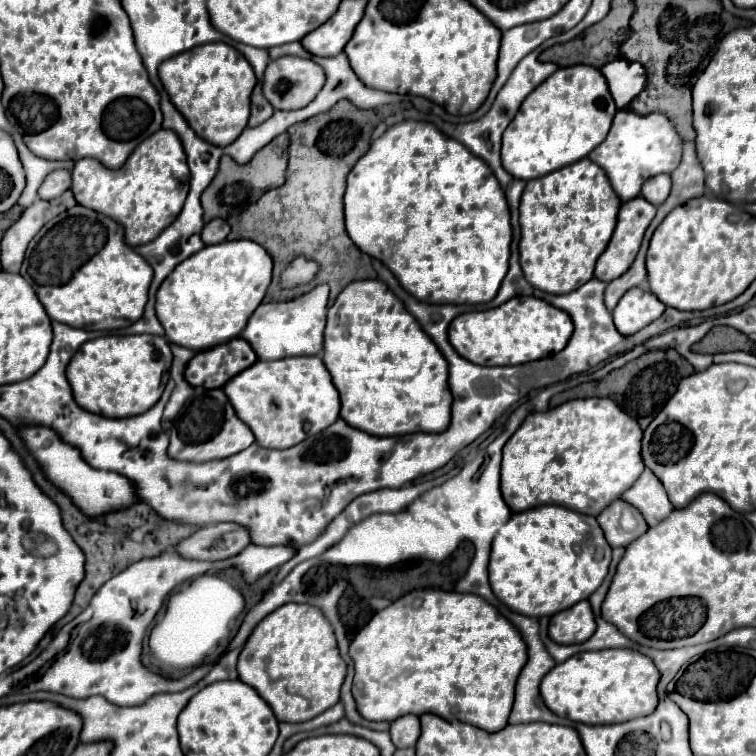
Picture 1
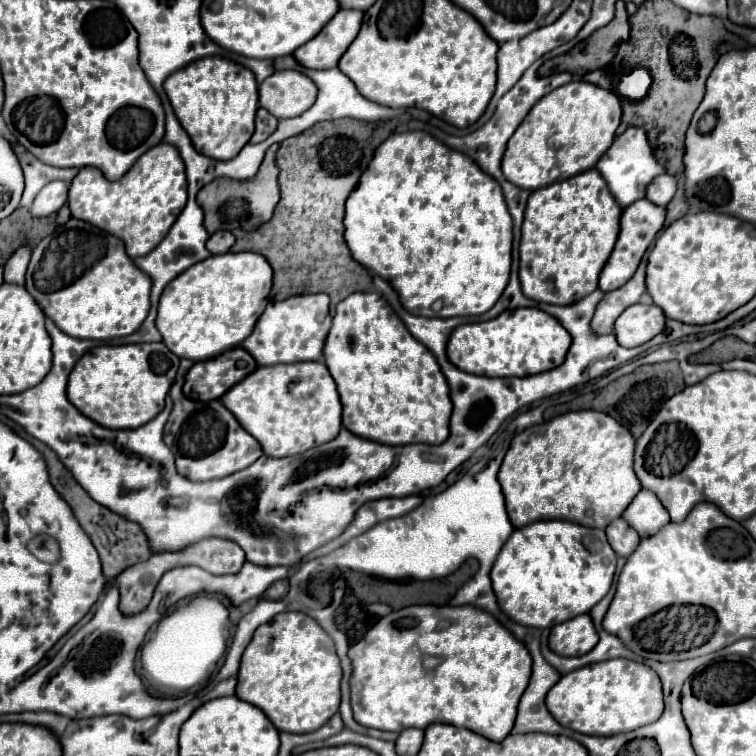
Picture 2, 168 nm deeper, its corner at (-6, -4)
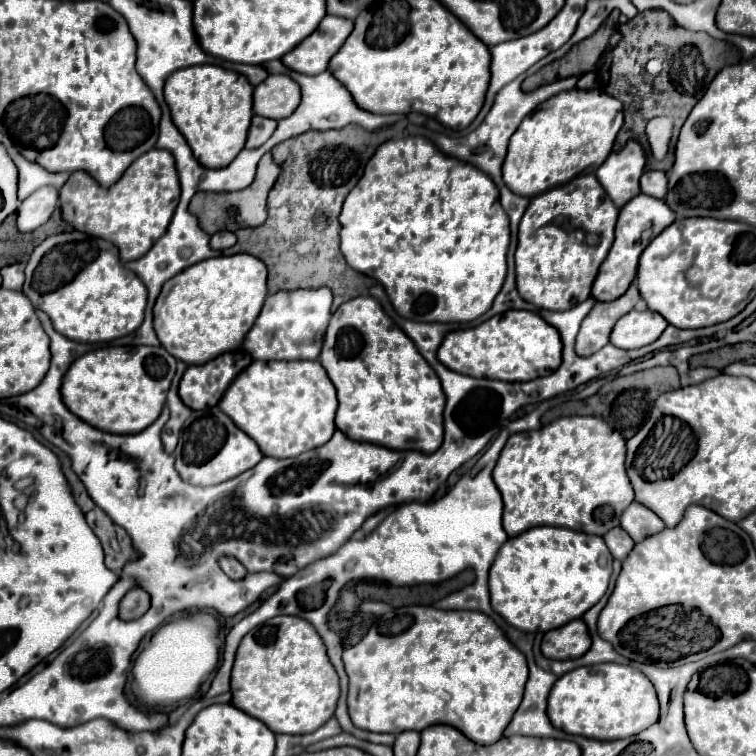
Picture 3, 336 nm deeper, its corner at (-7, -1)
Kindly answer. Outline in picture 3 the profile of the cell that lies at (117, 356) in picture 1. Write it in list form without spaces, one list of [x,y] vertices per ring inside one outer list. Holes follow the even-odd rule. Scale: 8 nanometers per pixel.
[[[109,345],[79,357],[63,377],[65,405],[89,425],[107,433],[137,433],[149,427],[165,405],[167,389],[175,375],[177,359],[159,347]]]

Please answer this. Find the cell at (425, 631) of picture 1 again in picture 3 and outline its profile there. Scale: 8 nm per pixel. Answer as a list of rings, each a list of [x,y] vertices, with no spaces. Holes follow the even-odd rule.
[[[425,605],[401,607],[379,617],[379,623],[357,645],[345,649],[343,663],[349,675],[347,703],[355,727],[397,735],[407,729],[423,731],[429,725],[443,723],[481,745],[499,741],[521,703],[529,677],[525,655],[491,617],[479,611],[445,611]]]

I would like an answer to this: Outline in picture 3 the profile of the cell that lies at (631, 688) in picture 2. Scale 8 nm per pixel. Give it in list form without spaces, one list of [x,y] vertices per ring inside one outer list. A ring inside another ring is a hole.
[[[601,663],[559,677],[549,693],[547,715],[557,729],[589,739],[625,739],[659,719],[659,699],[647,675],[631,665]]]

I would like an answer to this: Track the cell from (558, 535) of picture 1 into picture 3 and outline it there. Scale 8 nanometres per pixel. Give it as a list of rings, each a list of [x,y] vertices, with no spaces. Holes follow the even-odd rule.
[[[531,527],[503,543],[489,571],[493,609],[521,631],[551,631],[583,617],[607,591],[611,551],[603,537],[565,527]]]

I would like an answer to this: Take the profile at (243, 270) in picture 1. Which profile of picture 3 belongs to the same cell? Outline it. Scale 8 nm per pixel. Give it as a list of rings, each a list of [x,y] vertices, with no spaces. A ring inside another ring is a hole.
[[[249,253],[237,255],[221,255],[201,261],[199,265],[191,265],[183,273],[175,275],[167,281],[157,297],[153,309],[153,327],[161,341],[161,345],[175,357],[185,361],[187,365],[203,365],[221,353],[235,351],[241,347],[247,331],[253,327],[263,301],[267,297],[267,267],[261,259]]]

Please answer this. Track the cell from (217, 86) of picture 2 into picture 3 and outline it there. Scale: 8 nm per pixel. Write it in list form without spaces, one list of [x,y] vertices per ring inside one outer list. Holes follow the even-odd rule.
[[[193,65],[187,69],[179,69],[179,73],[173,73],[165,81],[165,101],[171,109],[173,123],[187,139],[195,159],[205,167],[211,167],[211,169],[225,167],[245,147],[249,123],[253,117],[253,85],[249,83],[249,79],[245,79],[245,75],[223,69],[219,65]]]

